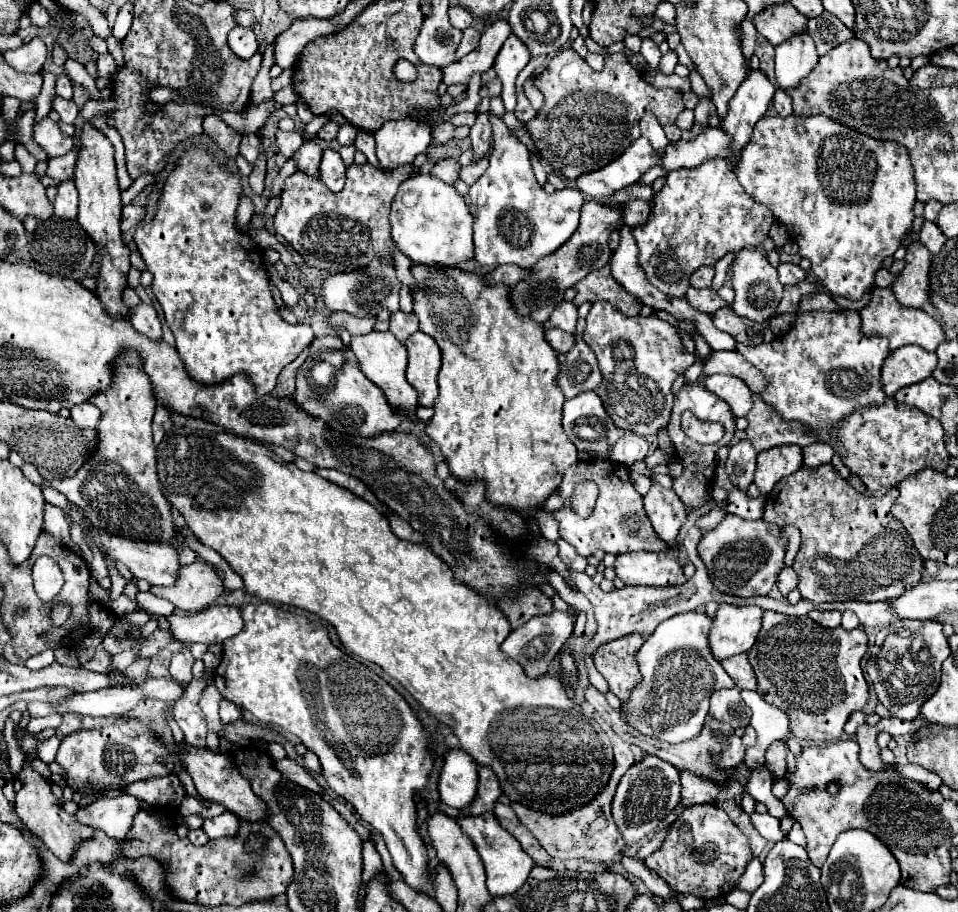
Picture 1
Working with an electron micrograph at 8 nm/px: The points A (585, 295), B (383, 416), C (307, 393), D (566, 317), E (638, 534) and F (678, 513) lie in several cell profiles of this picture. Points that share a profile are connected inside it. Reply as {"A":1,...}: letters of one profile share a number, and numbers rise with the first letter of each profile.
{"A":1,"B":2,"C":2,"D":3,"E":4,"F":5}

